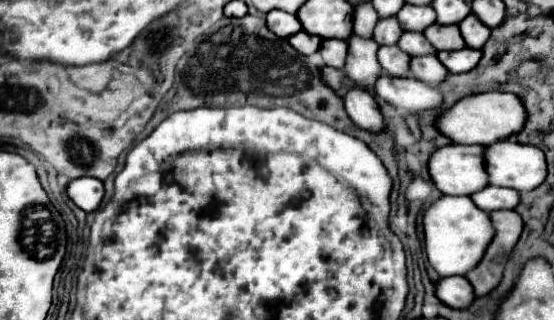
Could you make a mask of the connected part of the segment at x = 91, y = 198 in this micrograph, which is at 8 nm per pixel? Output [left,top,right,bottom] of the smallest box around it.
[67,176,103,212]

